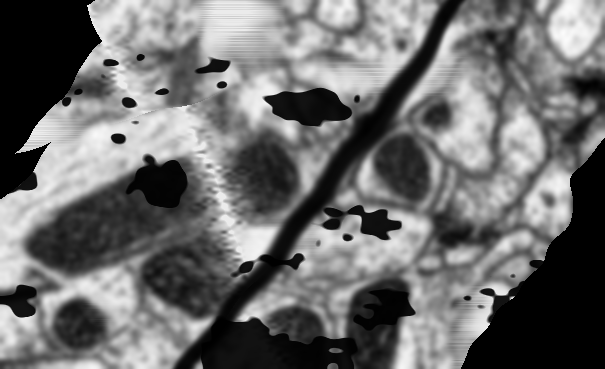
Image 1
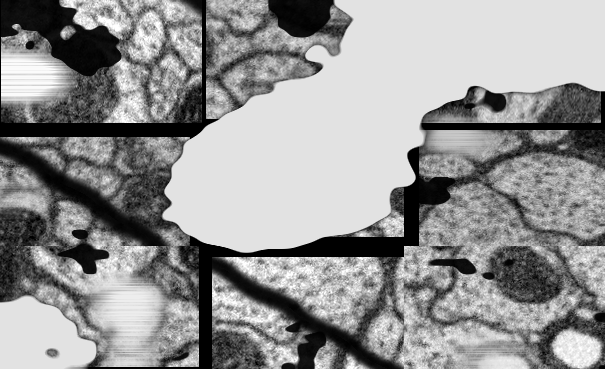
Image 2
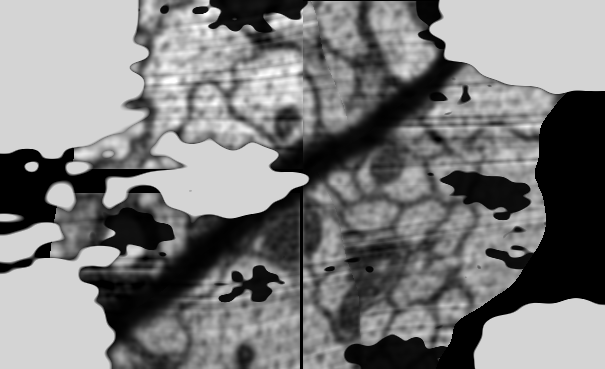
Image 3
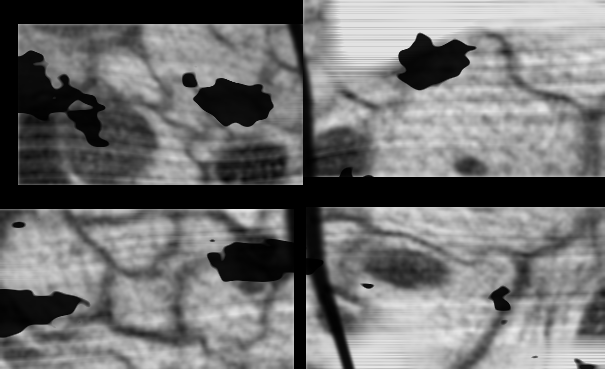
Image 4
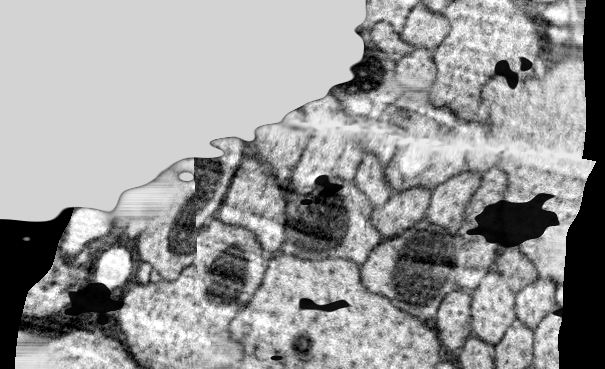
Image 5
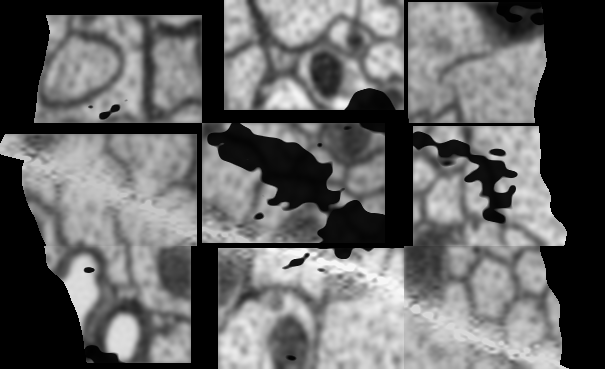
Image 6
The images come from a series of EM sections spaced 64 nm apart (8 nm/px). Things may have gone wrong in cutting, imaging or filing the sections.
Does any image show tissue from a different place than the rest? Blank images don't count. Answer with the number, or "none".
1

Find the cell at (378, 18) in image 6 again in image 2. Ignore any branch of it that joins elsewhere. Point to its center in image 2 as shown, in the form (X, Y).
(148, 37)

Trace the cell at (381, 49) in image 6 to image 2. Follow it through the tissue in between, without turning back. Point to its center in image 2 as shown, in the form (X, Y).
(192, 42)

